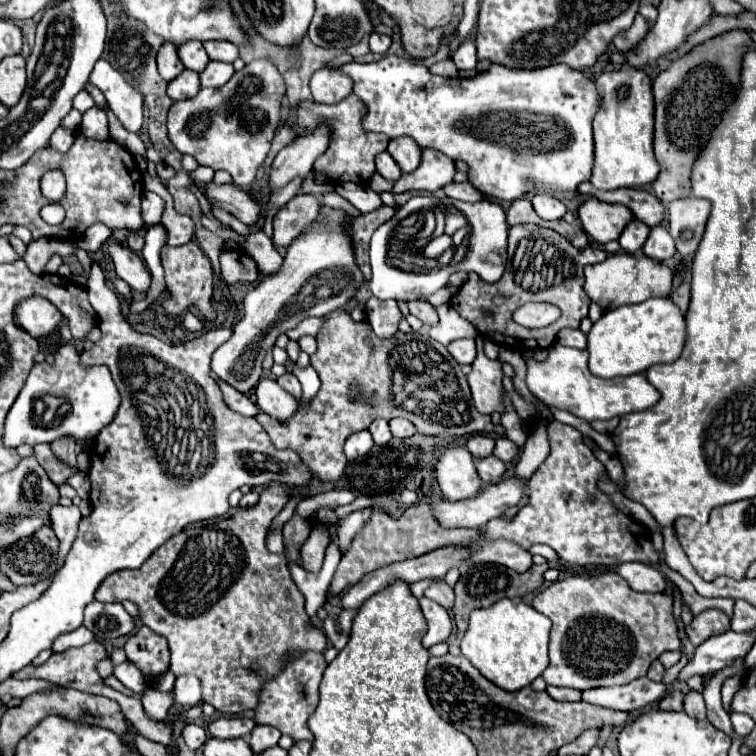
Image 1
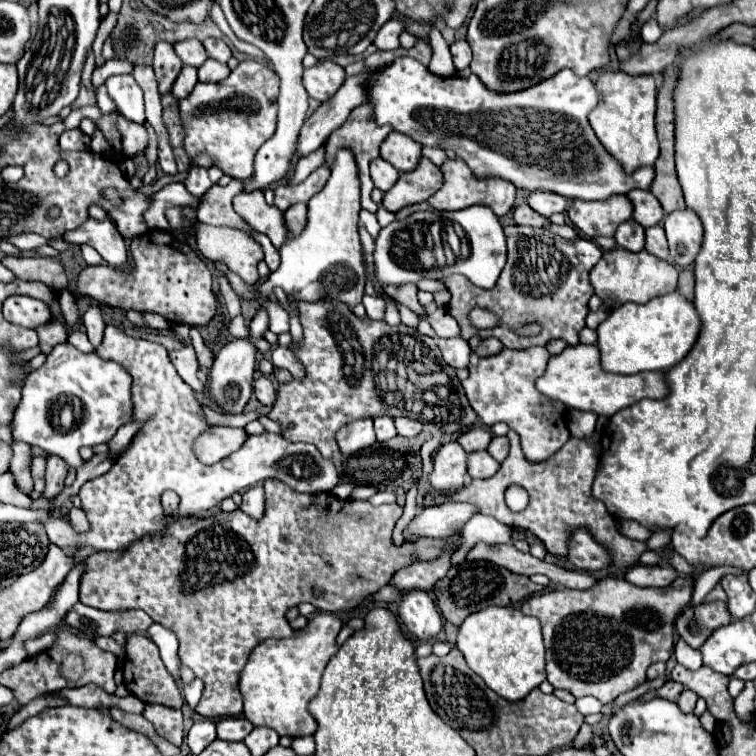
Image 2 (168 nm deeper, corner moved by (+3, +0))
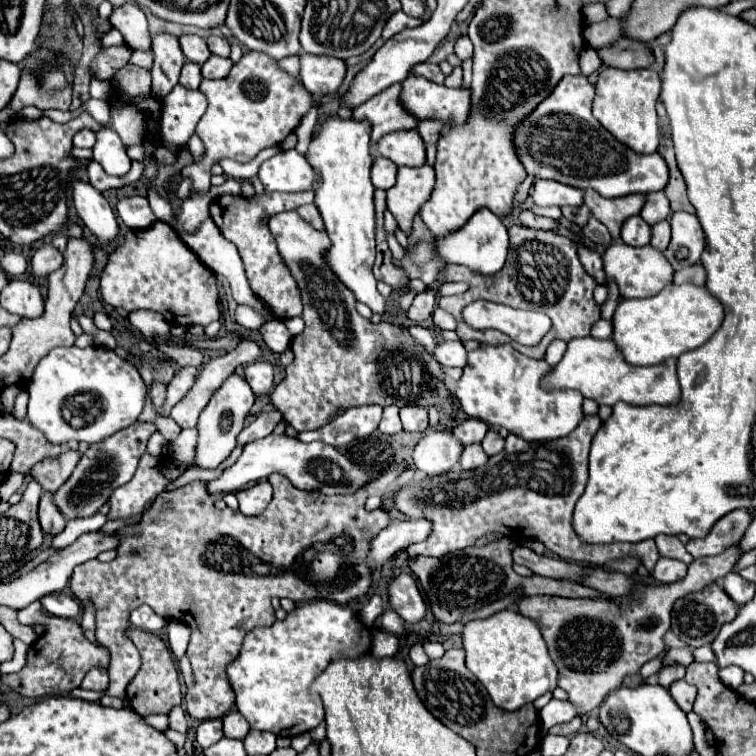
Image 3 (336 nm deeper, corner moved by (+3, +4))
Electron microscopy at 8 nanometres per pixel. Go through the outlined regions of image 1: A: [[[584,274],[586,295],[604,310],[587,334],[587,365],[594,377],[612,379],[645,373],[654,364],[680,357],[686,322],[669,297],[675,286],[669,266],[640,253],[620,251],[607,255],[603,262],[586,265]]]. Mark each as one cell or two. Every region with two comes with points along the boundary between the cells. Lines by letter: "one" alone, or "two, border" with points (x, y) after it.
A: two, border (668, 297), (652, 297), (644, 301), (625, 304), (604, 311)

